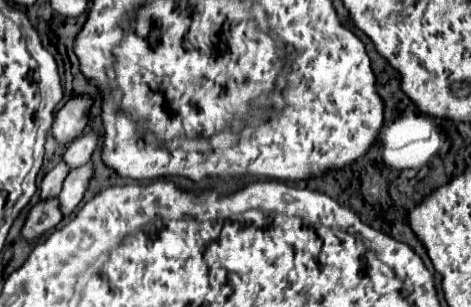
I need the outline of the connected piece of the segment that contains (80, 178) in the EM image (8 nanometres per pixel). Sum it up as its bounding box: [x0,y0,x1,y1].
[58,166,92,216]

